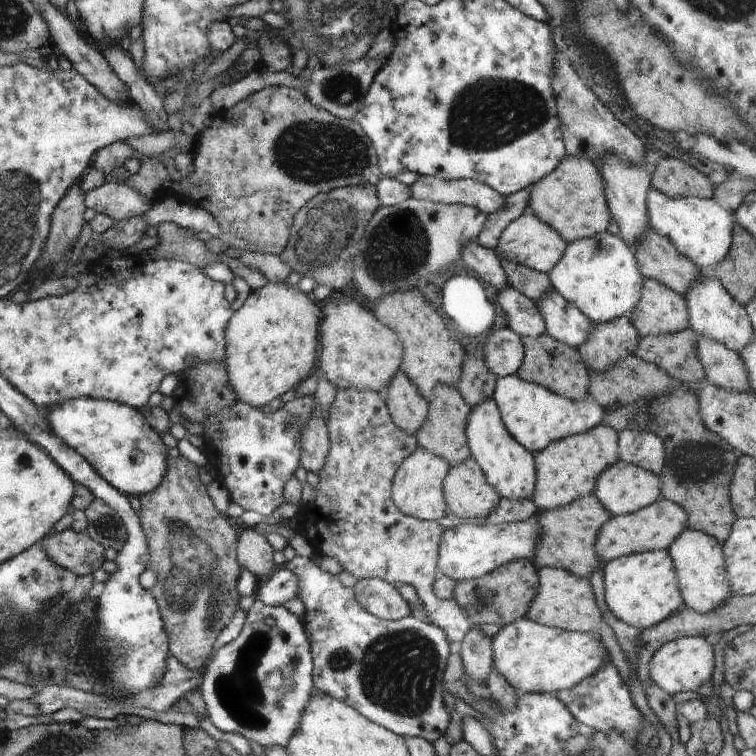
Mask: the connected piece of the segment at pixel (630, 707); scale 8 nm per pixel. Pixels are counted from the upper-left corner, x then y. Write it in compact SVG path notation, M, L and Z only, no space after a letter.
M606 662L600 670L596 670L592 676L584 678L580 684L572 686L570 690L554 693L554 696L566 704L570 714L579 720L583 728L588 732L604 732L611 734L612 730L618 730L618 734L636 739L642 732L642 716L636 705L632 702L628 684L624 682L618 669L612 662Z

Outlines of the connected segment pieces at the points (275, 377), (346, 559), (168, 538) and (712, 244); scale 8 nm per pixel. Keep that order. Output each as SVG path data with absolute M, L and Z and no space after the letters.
M268 282L246 298L244 304L232 315L226 326L226 378L238 400L248 402L254 408L262 408L268 402L296 388L315 371L318 355L318 333L322 309L314 296L299 290L297 285Z
M340 388L329 409L327 424L330 448L326 454L326 464L318 474L320 479L314 488L315 499L301 507L301 522L296 533L309 540L314 551L322 558L332 557L356 580L380 578L388 584L407 584L416 589L421 606L432 625L444 630L448 642L459 647L473 624L468 620L466 610L454 602L440 600L433 591L438 575L438 550L442 544L444 528L437 521L418 520L400 512L391 498L392 483L398 467L416 450L417 436L406 434L393 423L383 393L376 390Z
M166 456L166 474L162 482L148 494L139 497L140 510L138 518L146 534L150 550L148 570L154 570L157 582L150 589L160 610L164 630L169 638L169 653L188 667L192 672L206 666L212 657L216 637L230 618L240 610L240 594L236 588L241 573L241 566L236 556L238 534L234 521L221 514L214 507L206 486L200 481L197 467L188 462L184 456Z
M653 187L646 196L649 226L667 237L680 254L691 260L698 268L714 268L730 252L735 213L722 208L714 199L686 197L668 198Z

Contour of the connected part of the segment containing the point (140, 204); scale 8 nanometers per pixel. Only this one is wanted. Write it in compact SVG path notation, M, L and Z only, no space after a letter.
M114 180L84 194L85 208L94 208L97 213L111 216L113 221L140 217L151 205L144 196L134 192L134 188Z

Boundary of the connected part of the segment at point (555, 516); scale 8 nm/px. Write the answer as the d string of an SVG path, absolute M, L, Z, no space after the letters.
M594 493L576 498L570 504L560 506L560 508L537 510L534 518L538 520L542 534L538 540L537 554L534 554L534 560L531 562L538 570L542 567L566 569L578 578L590 580L594 570L600 568L594 542L598 538L598 530L610 520L610 516L610 512L602 506Z

